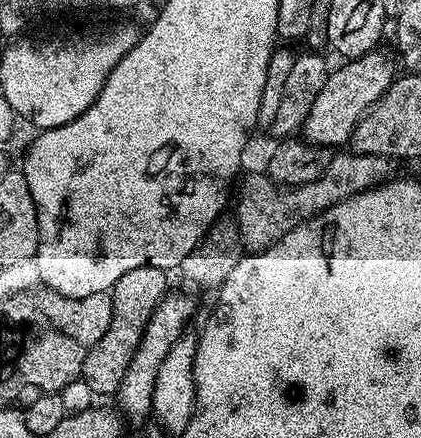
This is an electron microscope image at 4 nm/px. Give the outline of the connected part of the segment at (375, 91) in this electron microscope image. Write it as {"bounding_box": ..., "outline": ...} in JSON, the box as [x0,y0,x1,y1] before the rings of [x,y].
{"bounding_box":[301,48,397,148],"outline":[[[376,48],[367,54],[362,54],[357,59],[344,61],[328,73],[325,84],[321,84],[321,92],[317,92],[317,100],[313,100],[313,108],[309,108],[309,116],[305,116],[305,124],[301,131],[302,141],[312,142],[314,146],[326,146],[328,148],[343,148],[351,141],[351,133],[355,130],[359,121],[367,115],[374,102],[381,100],[381,96],[397,77],[395,66],[387,54],[382,54],[382,49]]]}

